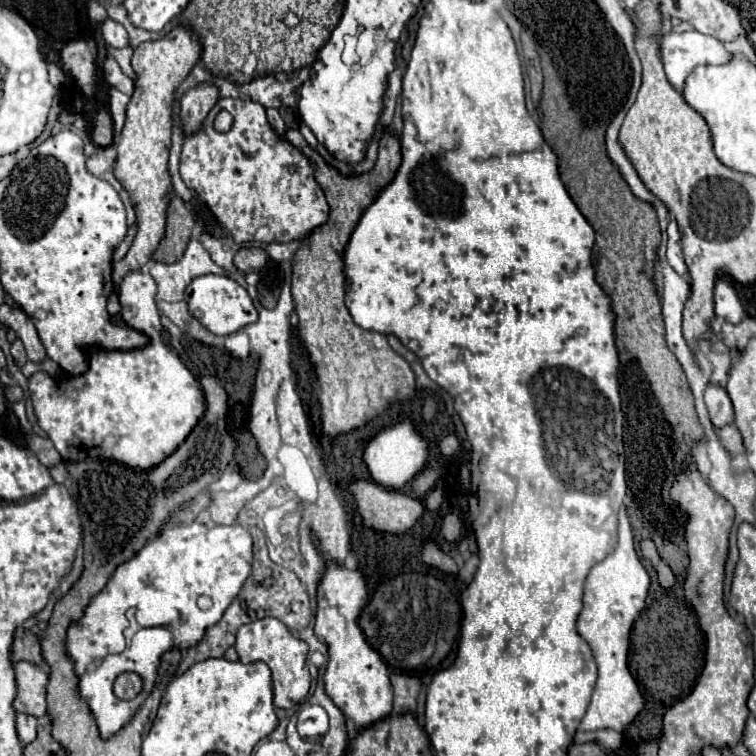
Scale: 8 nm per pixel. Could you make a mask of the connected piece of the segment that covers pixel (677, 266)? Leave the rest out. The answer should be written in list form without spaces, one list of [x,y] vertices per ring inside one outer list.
[[[675,221],[669,223],[667,233],[669,233],[669,243],[667,243],[667,259],[669,259],[669,265],[671,265],[681,277],[685,277],[685,275],[687,275],[687,265],[685,265],[685,261],[683,261],[681,237],[679,237],[677,223],[675,223]]]

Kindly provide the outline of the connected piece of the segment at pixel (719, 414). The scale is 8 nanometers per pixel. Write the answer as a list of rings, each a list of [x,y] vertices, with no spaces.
[[[709,383],[705,389],[705,403],[709,409],[709,417],[717,429],[727,423],[733,423],[733,405],[725,387]]]

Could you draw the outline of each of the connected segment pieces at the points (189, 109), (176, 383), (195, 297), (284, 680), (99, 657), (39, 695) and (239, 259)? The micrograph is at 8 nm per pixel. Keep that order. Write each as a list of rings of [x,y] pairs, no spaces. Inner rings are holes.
[[[203,81],[183,93],[179,107],[181,107],[181,121],[187,135],[195,133],[201,127],[203,119],[217,103],[217,99],[219,99],[219,87],[213,85],[211,81]]]
[[[129,271],[119,285],[119,301],[123,307],[121,317],[129,327],[147,335],[147,347],[131,351],[89,351],[89,369],[83,375],[69,379],[53,379],[39,371],[29,379],[31,401],[39,427],[49,435],[55,449],[65,461],[105,457],[121,461],[135,469],[151,469],[153,465],[169,457],[169,453],[173,453],[173,449],[177,449],[177,445],[185,441],[193,425],[203,417],[205,397],[197,379],[181,363],[179,355],[175,355],[161,339],[161,321],[155,305],[155,295],[157,285],[149,273]]]
[[[203,275],[191,281],[189,289],[189,311],[195,315],[211,333],[215,335],[231,335],[243,329],[249,323],[257,321],[257,309],[249,297],[249,293],[233,279],[223,275]]]
[[[263,617],[257,621],[251,621],[247,625],[241,625],[237,631],[235,649],[241,663],[253,663],[263,661],[273,671],[273,705],[291,709],[299,705],[307,693],[309,693],[309,669],[307,669],[307,643],[297,639],[289,629],[275,617]]]
[[[229,476],[219,477],[195,496],[202,497],[205,502],[201,510],[195,507],[194,498],[182,505],[179,508],[181,523],[171,523],[169,519],[167,529],[163,529],[157,539],[149,541],[131,561],[119,565],[107,587],[91,599],[83,619],[69,627],[67,651],[75,661],[81,697],[89,703],[101,737],[111,737],[117,733],[149,697],[161,655],[173,647],[187,649],[197,645],[203,639],[205,629],[223,617],[225,609],[239,595],[243,583],[251,575],[253,541],[249,531],[241,525],[207,527],[211,522],[210,497],[220,491],[231,490],[234,484]],[[201,595],[211,599],[211,607],[205,611],[197,607],[197,599]],[[129,609],[137,609],[137,619],[141,625],[151,629],[141,629],[139,635],[133,637],[133,645],[125,647],[123,631],[129,627],[125,617]],[[163,625],[171,629],[165,631]],[[153,627],[161,627],[161,631],[155,631]],[[125,671],[133,671],[143,679],[143,689],[133,701],[121,701],[113,693],[117,675]]]
[[[27,661],[15,663],[17,673],[17,699],[13,703],[17,713],[27,713],[33,717],[45,717],[47,715],[47,681],[49,673],[43,671],[43,667],[31,665]]]
[[[249,247],[249,249],[239,249],[235,255],[235,267],[243,273],[251,271],[261,271],[267,261],[267,253],[261,247]]]

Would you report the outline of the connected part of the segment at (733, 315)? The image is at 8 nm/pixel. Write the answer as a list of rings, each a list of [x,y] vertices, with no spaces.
[[[727,281],[715,283],[713,299],[715,299],[715,317],[719,317],[723,321],[733,321],[735,325],[737,325],[737,321],[741,321],[741,317],[745,317],[741,301]]]

